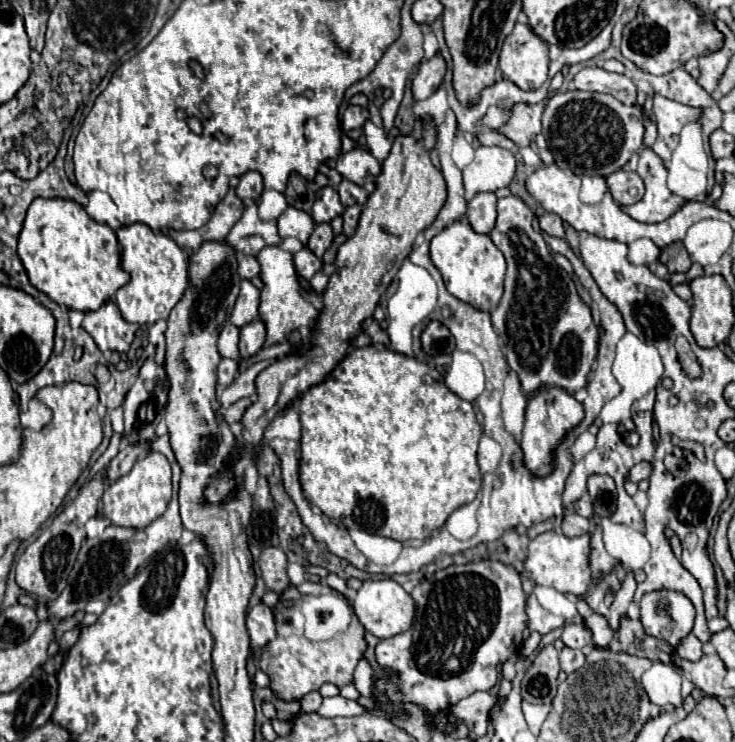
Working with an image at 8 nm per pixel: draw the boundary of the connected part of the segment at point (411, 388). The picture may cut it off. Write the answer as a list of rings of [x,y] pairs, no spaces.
[[[365,346],[365,348],[351,348],[347,356],[335,366],[335,370],[329,374],[329,378],[313,388],[309,388],[299,402],[301,410],[301,486],[305,492],[305,498],[317,506],[325,516],[331,520],[343,522],[345,528],[357,528],[367,532],[377,532],[379,536],[407,542],[407,540],[425,540],[433,534],[433,530],[439,530],[447,516],[457,510],[459,506],[465,506],[475,500],[479,488],[481,488],[481,470],[477,464],[477,442],[483,434],[481,426],[475,420],[475,410],[469,402],[461,400],[457,394],[453,394],[445,382],[441,380],[441,374],[435,368],[429,368],[425,362],[417,362],[415,358],[409,358],[405,354],[393,352],[385,346]]]

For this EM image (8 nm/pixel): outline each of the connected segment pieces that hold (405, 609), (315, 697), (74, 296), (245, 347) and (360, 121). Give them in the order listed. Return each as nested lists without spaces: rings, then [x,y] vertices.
[[[391,578],[363,582],[363,586],[357,590],[351,606],[353,606],[353,612],[357,614],[359,622],[365,626],[365,630],[377,638],[391,638],[395,634],[407,632],[411,628],[413,616],[415,616],[413,598]]]
[[[309,692],[309,694],[305,694],[299,702],[301,702],[301,712],[315,712],[315,710],[319,710],[319,706],[321,706],[321,694],[319,692]]]
[[[37,198],[27,210],[27,218],[23,222],[23,230],[19,234],[19,258],[27,270],[31,284],[45,292],[59,306],[67,306],[71,310],[91,312],[101,304],[109,302],[121,286],[129,282],[129,274],[121,266],[121,248],[115,232],[107,224],[95,222],[81,204],[63,198]]]
[[[253,320],[241,328],[241,340],[239,340],[239,352],[241,356],[251,356],[257,350],[261,350],[265,342],[265,324],[261,320]]]
[[[349,106],[343,114],[343,128],[345,130],[353,130],[353,128],[361,128],[365,124],[365,120],[369,120],[369,110],[361,108],[361,106]]]

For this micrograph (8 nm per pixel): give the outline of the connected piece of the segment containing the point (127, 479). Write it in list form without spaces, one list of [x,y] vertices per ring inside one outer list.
[[[149,452],[143,460],[135,462],[129,474],[121,476],[103,494],[103,514],[115,526],[145,528],[159,518],[171,500],[171,466],[159,452]]]

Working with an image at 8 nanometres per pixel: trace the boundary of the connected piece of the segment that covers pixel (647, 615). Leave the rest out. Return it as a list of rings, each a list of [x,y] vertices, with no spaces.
[[[661,590],[661,592],[649,592],[641,598],[641,624],[645,628],[645,632],[649,636],[661,638],[665,640],[669,646],[677,646],[677,642],[687,636],[693,628],[693,616],[695,616],[695,608],[693,604],[681,596],[679,592],[669,592],[669,590]]]

